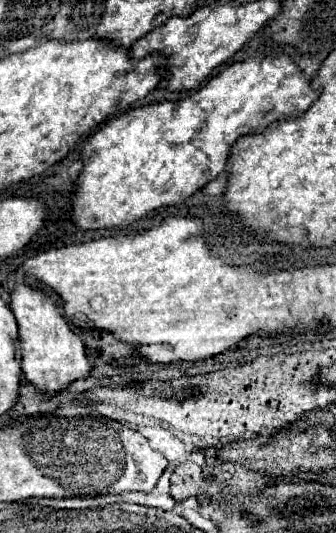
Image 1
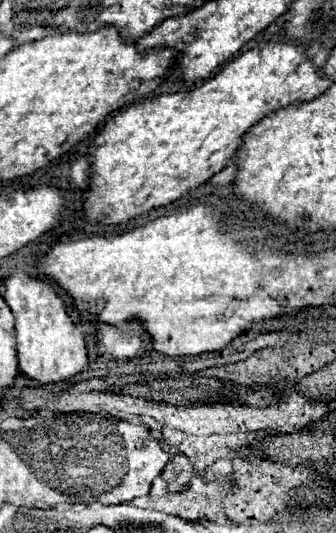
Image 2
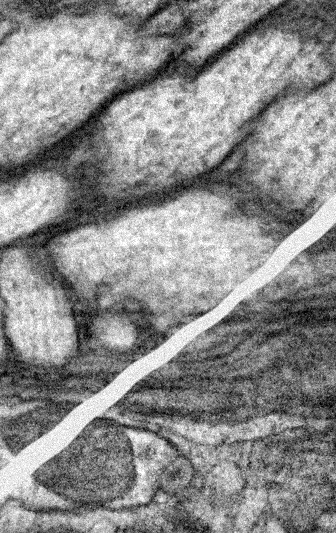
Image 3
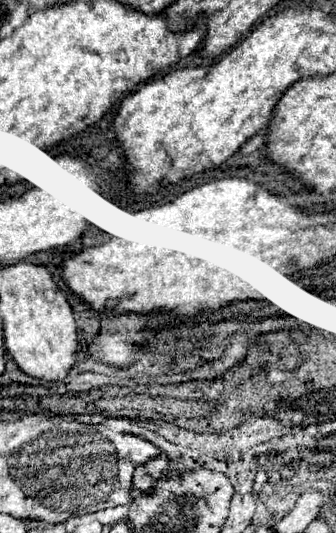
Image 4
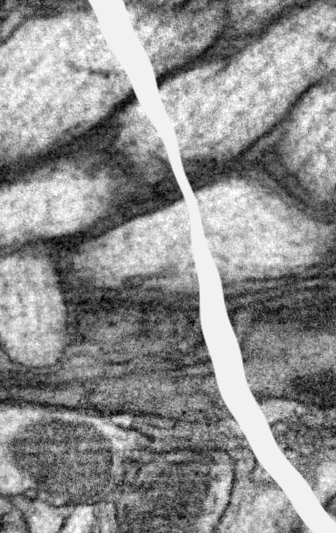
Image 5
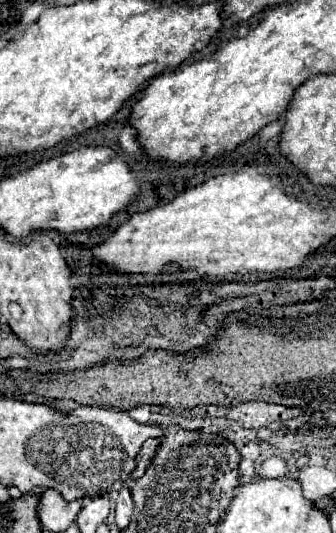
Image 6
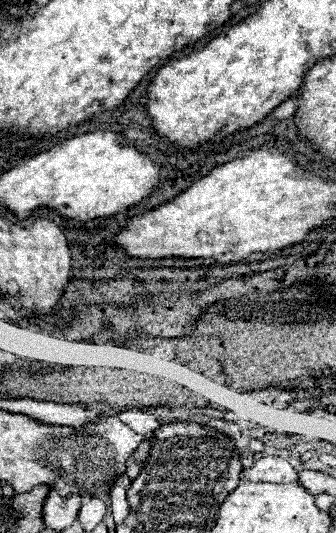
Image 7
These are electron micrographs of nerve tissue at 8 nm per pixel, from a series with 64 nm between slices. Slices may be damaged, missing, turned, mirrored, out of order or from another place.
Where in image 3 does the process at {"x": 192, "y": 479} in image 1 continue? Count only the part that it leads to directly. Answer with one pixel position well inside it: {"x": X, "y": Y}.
{"x": 180, "y": 476}

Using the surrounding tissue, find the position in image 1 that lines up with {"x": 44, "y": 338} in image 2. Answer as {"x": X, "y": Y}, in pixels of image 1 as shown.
{"x": 44, "y": 336}

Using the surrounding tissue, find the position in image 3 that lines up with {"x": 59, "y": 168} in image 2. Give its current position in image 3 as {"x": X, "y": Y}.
{"x": 53, "y": 159}

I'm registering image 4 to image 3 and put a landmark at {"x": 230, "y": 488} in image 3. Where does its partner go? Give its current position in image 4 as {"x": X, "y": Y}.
{"x": 215, "y": 499}

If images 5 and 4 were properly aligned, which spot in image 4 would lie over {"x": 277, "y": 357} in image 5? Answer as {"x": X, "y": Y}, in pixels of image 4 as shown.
{"x": 257, "y": 371}

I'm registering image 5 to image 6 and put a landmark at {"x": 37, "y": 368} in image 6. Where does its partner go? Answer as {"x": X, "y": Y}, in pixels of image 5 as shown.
{"x": 25, "y": 373}

